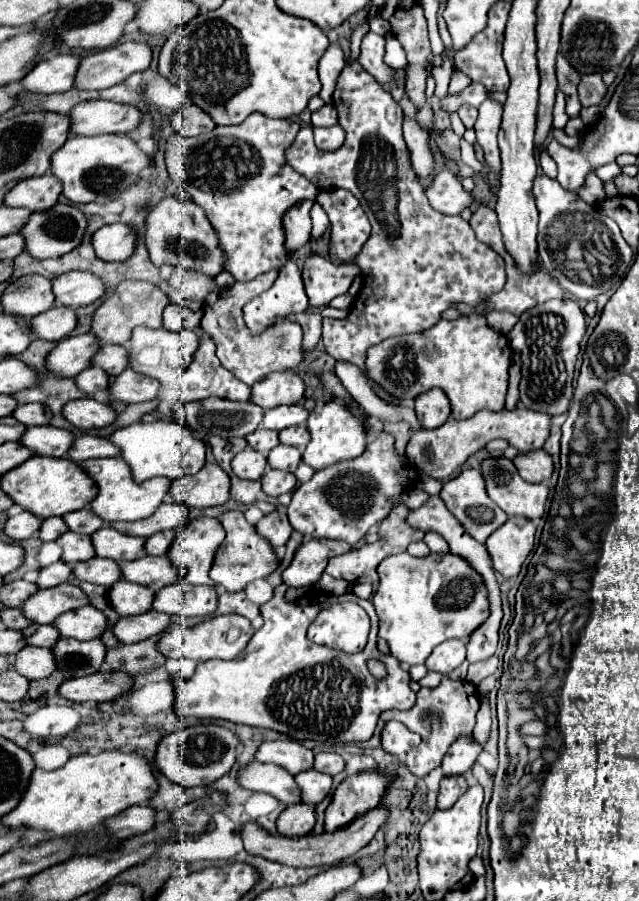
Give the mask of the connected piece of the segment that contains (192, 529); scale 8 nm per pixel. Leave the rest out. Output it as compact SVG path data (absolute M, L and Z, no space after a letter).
M199 516L189 520L179 530L169 550L169 558L185 570L185 582L215 586L215 582L209 578L209 570L223 540L225 530L219 518Z

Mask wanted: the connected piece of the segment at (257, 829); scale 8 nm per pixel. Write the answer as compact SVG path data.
M377 806L365 812L363 816L355 818L349 826L341 828L339 832L323 832L319 836L303 836L303 838L285 838L285 836L269 836L265 828L259 824L245 824L241 830L241 838L245 844L245 850L251 854L259 854L263 858L295 866L295 868L309 868L309 866L335 866L339 860L355 856L365 844L371 842L371 838L377 834L377 830L387 822L389 808Z

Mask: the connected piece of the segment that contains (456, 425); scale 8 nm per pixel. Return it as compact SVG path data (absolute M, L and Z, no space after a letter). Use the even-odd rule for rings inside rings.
M523 406L499 412L483 410L477 412L471 420L447 420L443 426L435 430L411 432L411 440L407 444L407 462L421 474L427 474L437 480L447 480L459 466L465 464L465 460L471 454L481 450L491 440L503 438L509 442L509 446L517 448L519 452L541 450L549 438L549 430L551 430L551 416L545 412L535 412Z

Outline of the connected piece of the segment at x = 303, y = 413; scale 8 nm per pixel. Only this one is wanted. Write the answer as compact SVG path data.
M295 404L295 406L277 406L277 408L271 408L271 410L265 410L263 428L279 432L279 430L289 428L289 426L305 424L307 416L309 416L309 412L301 404Z

